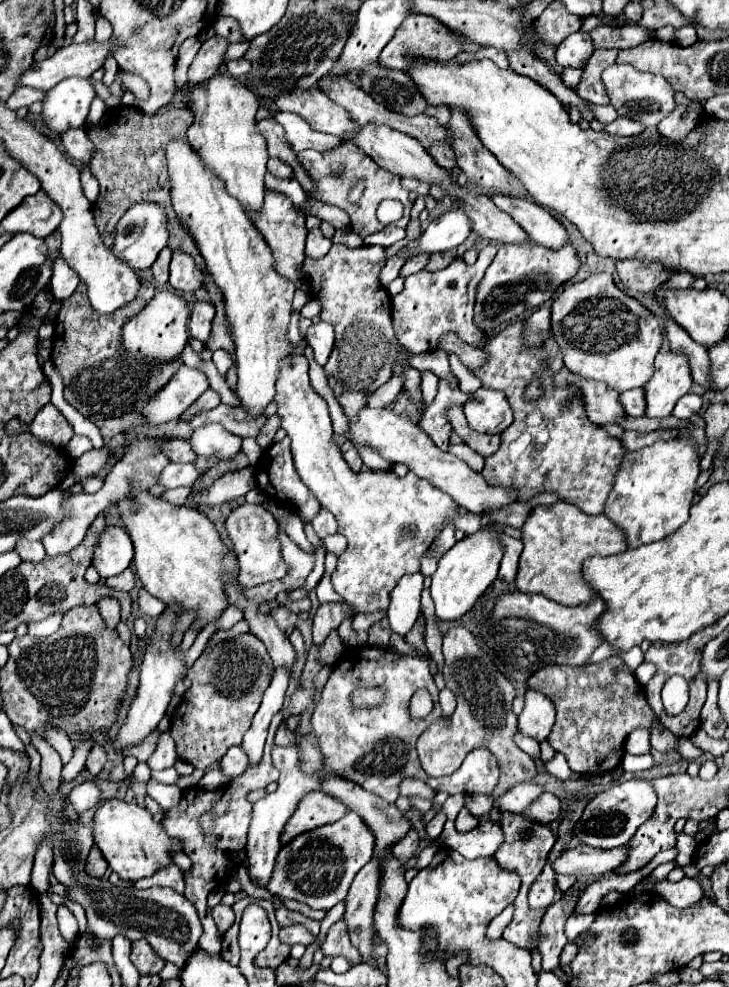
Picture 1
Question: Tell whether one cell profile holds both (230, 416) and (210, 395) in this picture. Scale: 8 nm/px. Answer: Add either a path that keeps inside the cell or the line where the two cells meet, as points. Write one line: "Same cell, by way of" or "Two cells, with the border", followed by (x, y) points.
Two cells, with the border (185, 421), (189, 416), (194, 416), (200, 411), (216, 408), (221, 404)

